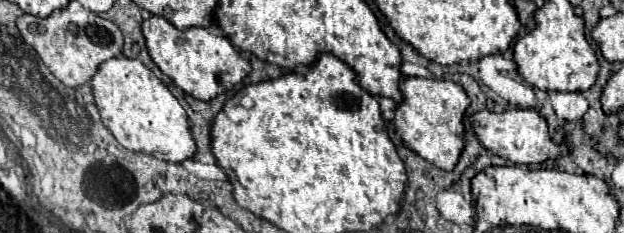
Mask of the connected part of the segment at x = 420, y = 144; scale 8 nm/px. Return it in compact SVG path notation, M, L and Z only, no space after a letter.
M403 77L399 83L399 91L403 101L395 109L393 127L403 143L427 159L429 163L437 165L439 169L451 171L459 161L463 141L463 113L469 107L469 97L463 87L455 81L445 79L425 79L425 77Z

